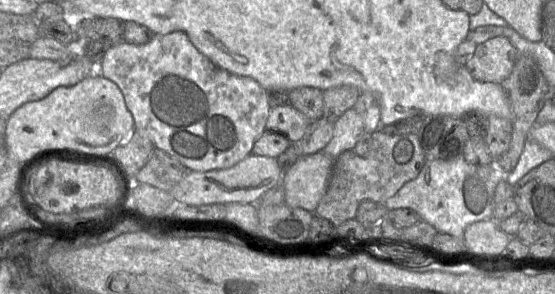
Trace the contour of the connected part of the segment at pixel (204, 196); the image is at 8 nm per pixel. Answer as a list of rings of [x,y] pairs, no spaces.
[[[249,155],[234,166],[207,172],[188,171],[170,191],[174,199],[189,205],[214,203],[257,204],[260,197],[281,183],[283,173],[276,158]]]

